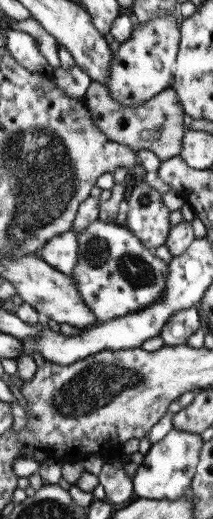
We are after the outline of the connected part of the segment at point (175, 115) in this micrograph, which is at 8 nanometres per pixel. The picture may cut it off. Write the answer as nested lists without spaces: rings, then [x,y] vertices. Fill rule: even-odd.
[[[91,82],[82,97],[86,103],[91,121],[95,127],[106,135],[106,138],[115,143],[126,145],[134,151],[146,149],[151,151],[161,160],[166,160],[179,155],[181,138],[185,128],[183,126],[182,105],[177,94],[170,87],[160,91],[137,107],[123,107],[110,98],[106,87],[97,82]]]

